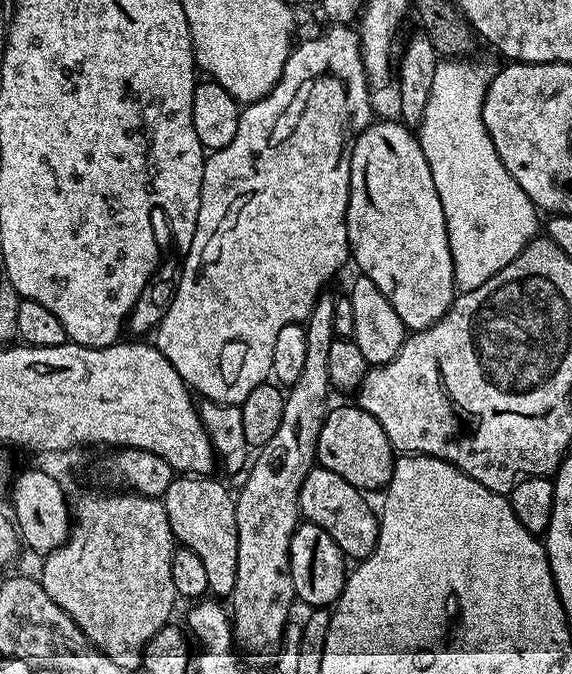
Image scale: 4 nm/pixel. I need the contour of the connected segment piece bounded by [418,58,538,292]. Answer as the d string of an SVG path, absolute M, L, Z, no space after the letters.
M441 59L438 70L434 70L434 90L430 90L430 102L426 102L424 116L418 125L422 154L426 154L426 162L434 174L434 190L438 190L438 198L442 198L442 214L446 214L454 278L460 292L472 291L498 274L507 263L518 258L519 252L531 243L538 232L536 205L522 190L522 186L514 182L502 158L498 158L498 150L494 150L494 142L484 125L482 106L490 71L488 72L486 65L471 64L468 60L470 59Z

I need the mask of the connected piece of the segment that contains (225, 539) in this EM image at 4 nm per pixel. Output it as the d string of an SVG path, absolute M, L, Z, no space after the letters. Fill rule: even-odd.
M191 474L177 475L170 482L170 486L163 494L166 518L170 522L172 538L181 548L194 550L198 558L206 565L206 578L208 591L213 597L231 597L234 590L234 581L238 578L238 522L236 521L236 501L233 493L228 493L228 488L218 481L212 480L211 475L194 476Z

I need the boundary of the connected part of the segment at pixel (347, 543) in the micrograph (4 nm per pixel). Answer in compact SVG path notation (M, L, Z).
M313 467L312 473L300 491L300 514L307 523L322 526L330 538L338 545L345 557L359 562L376 549L376 539L380 533L380 521L377 513L372 513L370 505L364 501L365 493L354 487L339 471Z

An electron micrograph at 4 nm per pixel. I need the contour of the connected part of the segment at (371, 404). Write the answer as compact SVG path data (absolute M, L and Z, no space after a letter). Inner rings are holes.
M424 344L424 348L419 348L418 352L399 352L389 364L373 367L358 389L358 404L380 423L380 432L397 453L439 456L452 462L464 456L470 444L468 440L464 441L460 433L461 417L443 386L443 370L439 366L441 352L444 352L444 348L440 348L440 344Z

